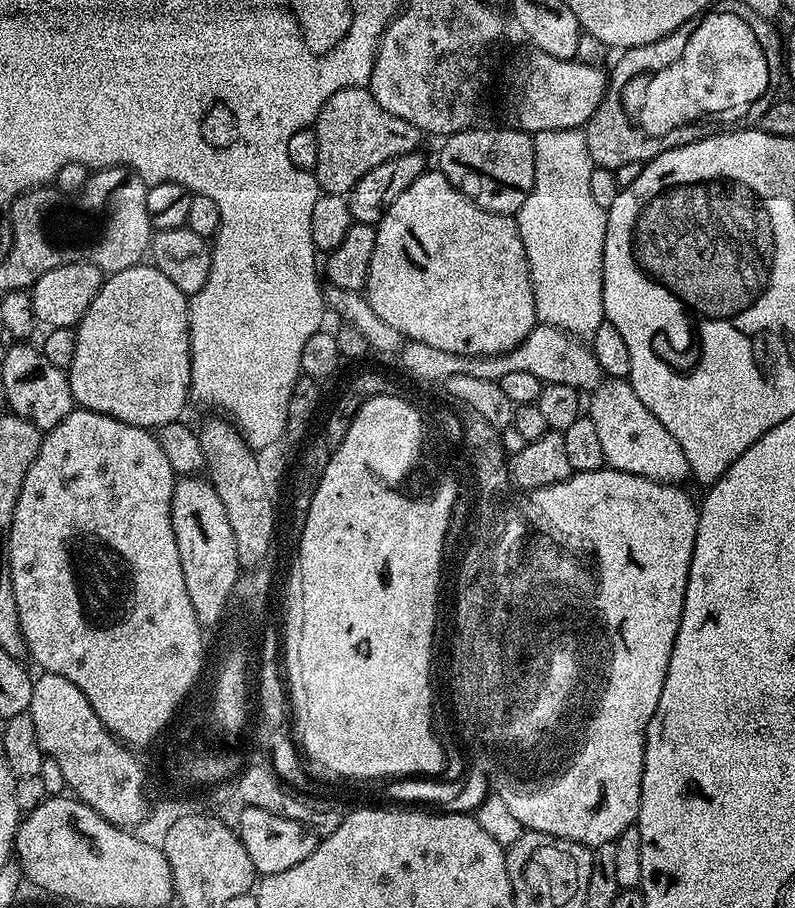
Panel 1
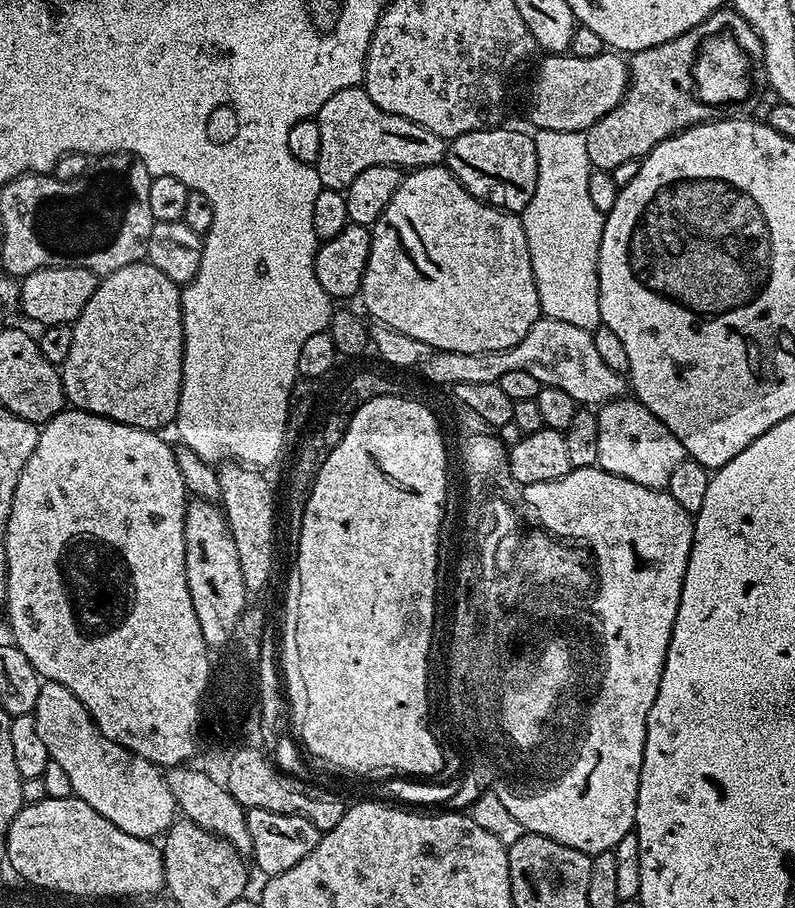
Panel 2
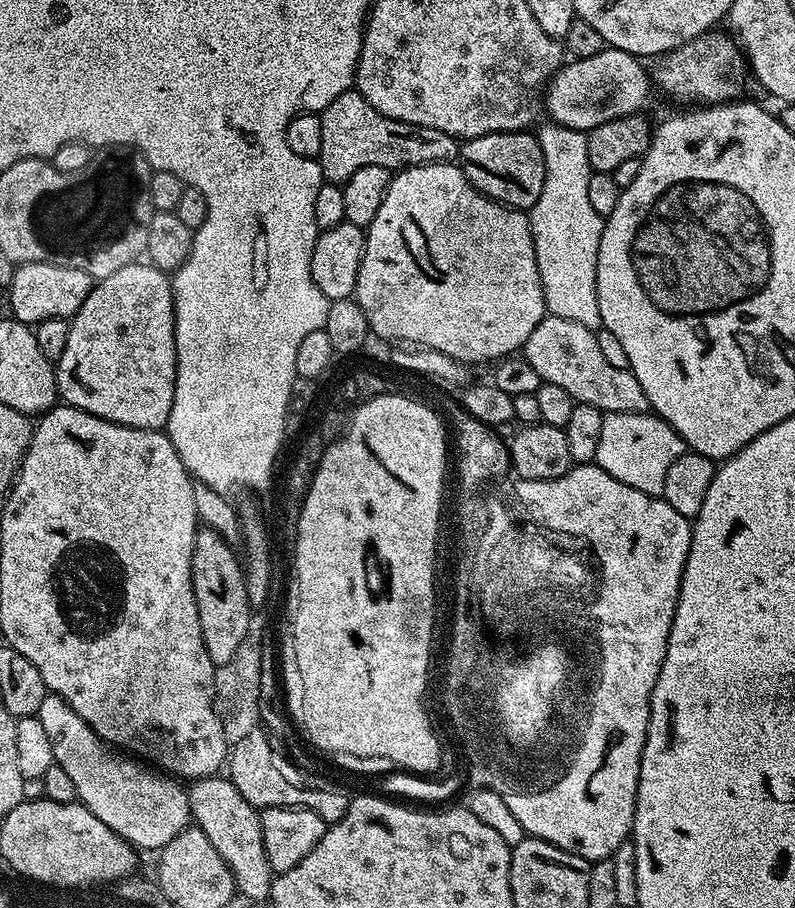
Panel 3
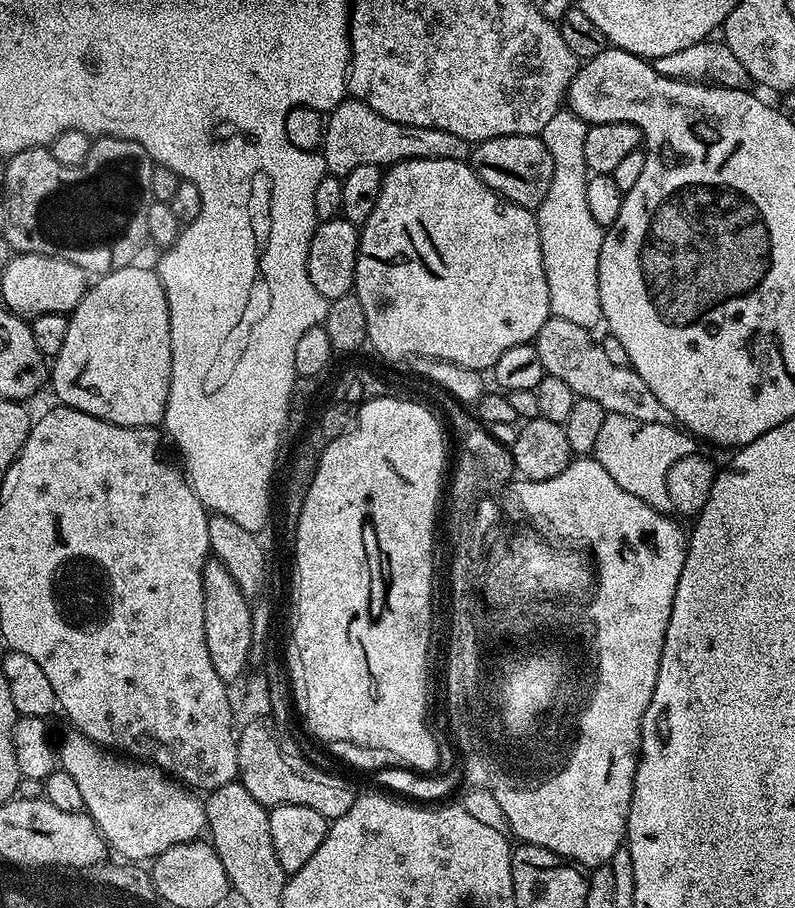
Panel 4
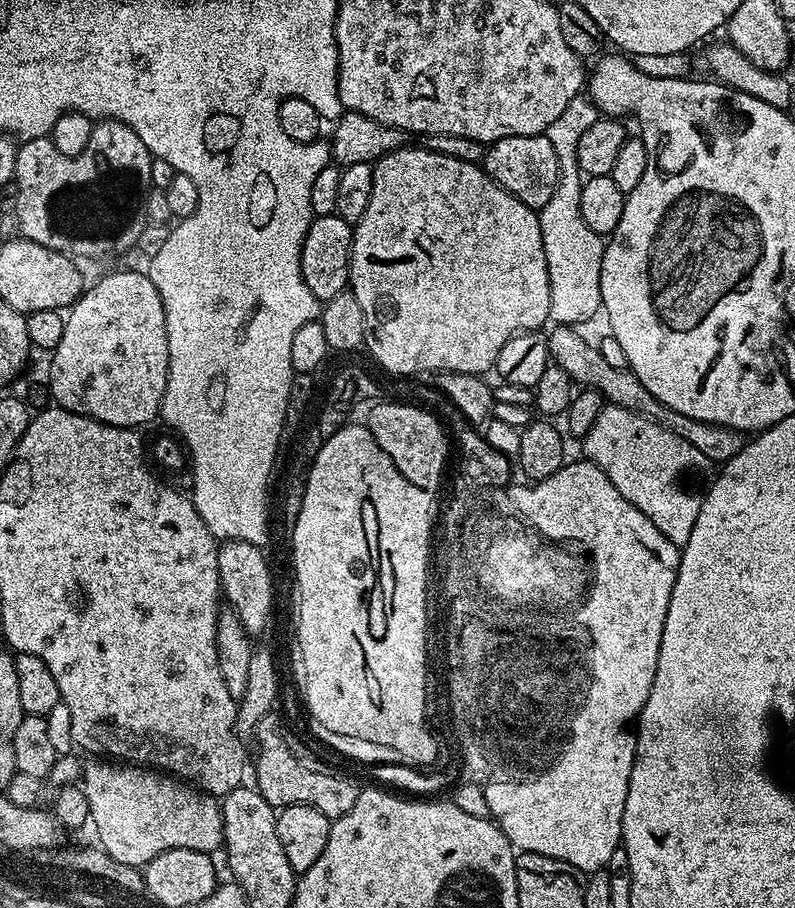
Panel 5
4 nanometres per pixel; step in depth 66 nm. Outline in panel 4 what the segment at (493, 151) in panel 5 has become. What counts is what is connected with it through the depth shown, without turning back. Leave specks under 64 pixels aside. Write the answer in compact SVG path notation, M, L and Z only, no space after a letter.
M499 136L481 140L471 149L470 163L478 178L482 178L490 190L518 206L533 210L540 207L542 198L546 198L554 178L550 150L546 150L539 136Z

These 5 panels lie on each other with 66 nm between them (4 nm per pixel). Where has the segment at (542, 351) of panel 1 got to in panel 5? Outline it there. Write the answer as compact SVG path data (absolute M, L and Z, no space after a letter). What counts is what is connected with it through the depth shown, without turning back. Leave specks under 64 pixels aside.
M556 326L551 330L553 332L547 333L548 355L551 363L566 370L566 374L570 374L570 378L577 385L595 388L597 392L601 392L608 404L616 404L619 408L626 408L631 412L641 412L643 416L653 417L663 428L678 434L678 438L690 442L690 446L694 446L694 450L702 453L705 461L712 463L713 460L716 466L722 466L730 458L734 458L734 454L738 454L738 450L744 448L745 433L710 422L698 422L698 418L686 418L686 414L678 414L678 410L670 410L670 406L659 404L654 398L654 394L650 394L650 390L646 390L646 386L642 386L642 382L638 382L638 378L632 371L628 368L610 366L610 362L606 362L606 358L602 358L599 347L592 345L591 348L576 333L579 331L575 327Z

